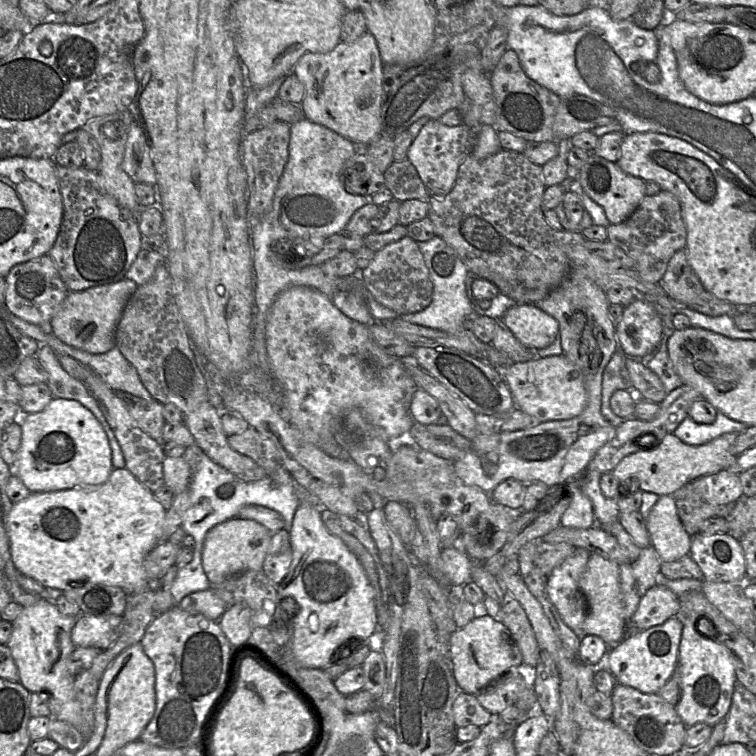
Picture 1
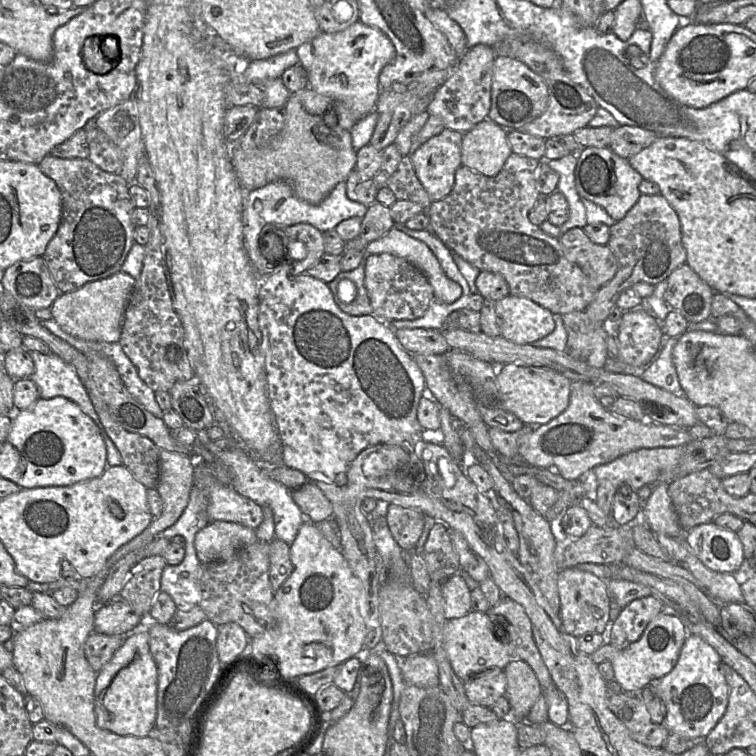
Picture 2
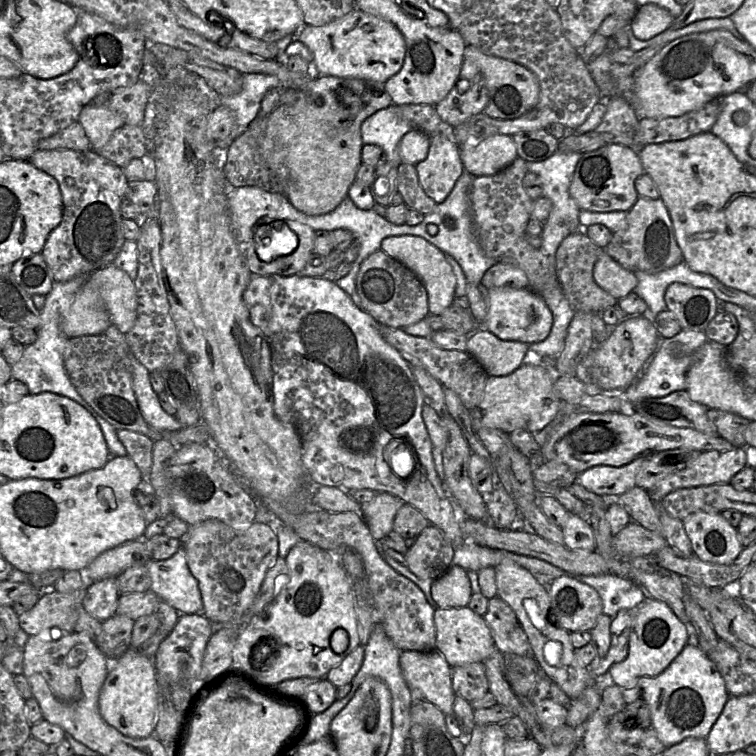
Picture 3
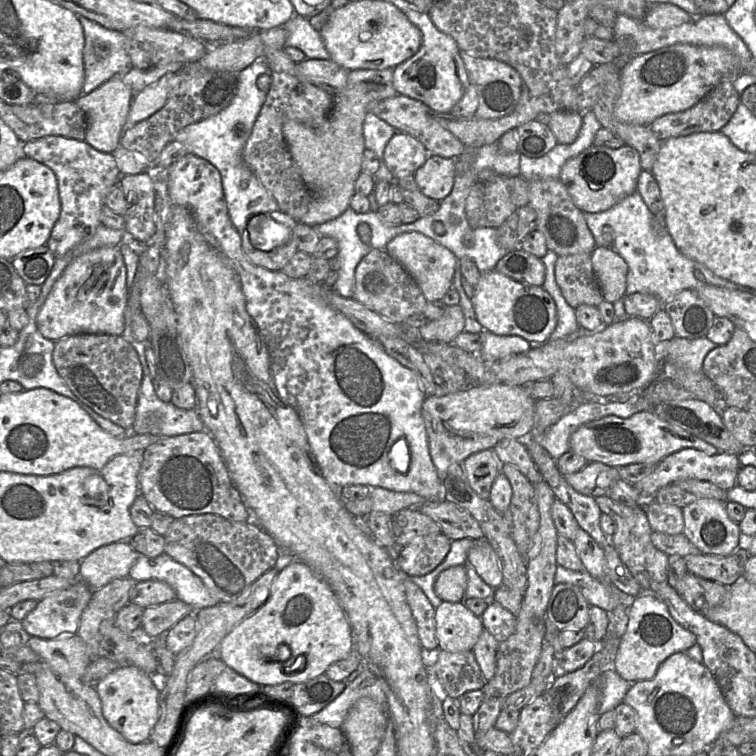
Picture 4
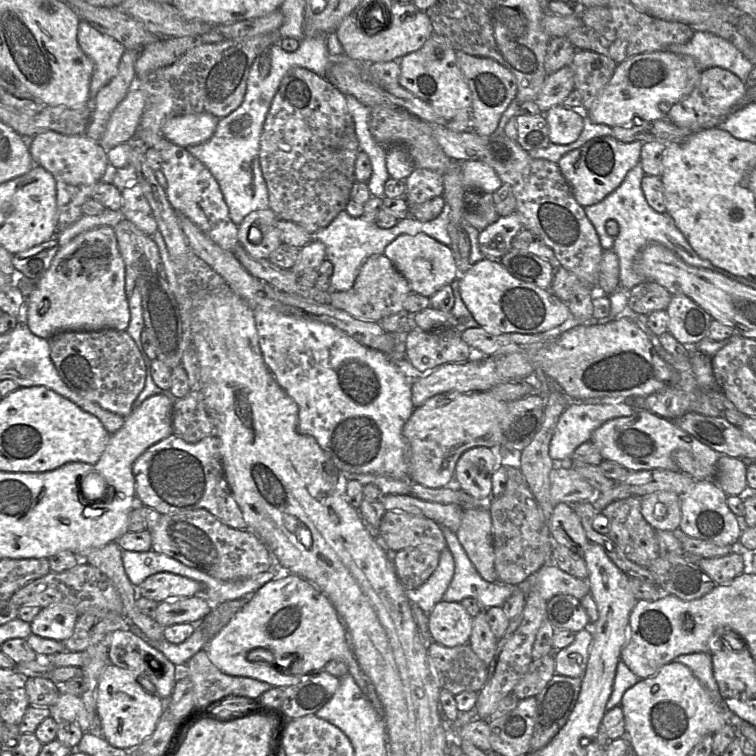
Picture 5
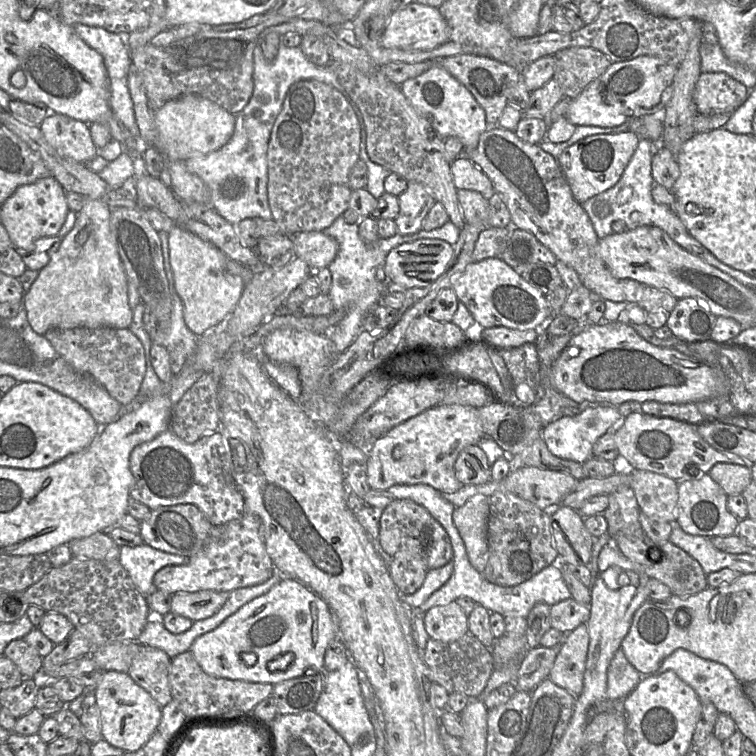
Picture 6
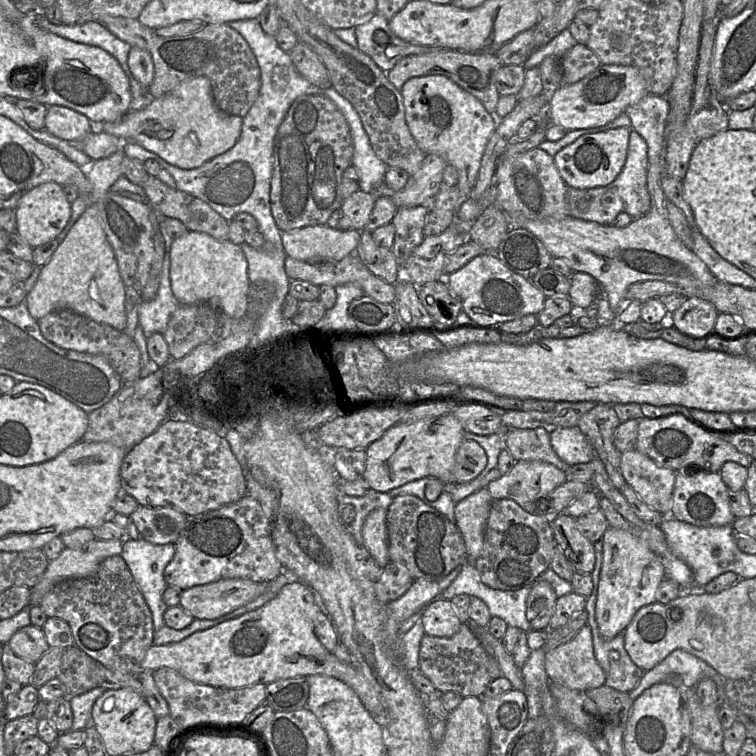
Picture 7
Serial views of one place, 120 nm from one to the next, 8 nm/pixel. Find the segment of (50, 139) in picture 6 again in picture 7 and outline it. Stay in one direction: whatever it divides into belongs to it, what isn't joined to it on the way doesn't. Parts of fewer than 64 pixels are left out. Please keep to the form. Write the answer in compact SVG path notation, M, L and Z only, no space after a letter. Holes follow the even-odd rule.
M61 105L47 106L44 129L69 142L82 140L92 132L90 120L84 114Z

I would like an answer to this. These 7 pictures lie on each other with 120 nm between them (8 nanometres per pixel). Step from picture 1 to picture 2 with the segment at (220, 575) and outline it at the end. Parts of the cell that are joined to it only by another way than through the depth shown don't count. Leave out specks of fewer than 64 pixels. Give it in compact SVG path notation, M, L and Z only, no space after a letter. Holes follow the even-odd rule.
M211 521L199 530L195 536L194 545L197 557L201 563L225 561L231 558L241 548L258 541L255 529L235 522Z

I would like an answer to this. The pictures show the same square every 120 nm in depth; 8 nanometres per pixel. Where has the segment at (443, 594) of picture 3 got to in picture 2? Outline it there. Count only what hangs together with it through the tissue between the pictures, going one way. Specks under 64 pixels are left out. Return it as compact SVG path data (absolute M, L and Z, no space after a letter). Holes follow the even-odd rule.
M460 572L444 580L441 587L446 620L463 617L472 611L471 590Z

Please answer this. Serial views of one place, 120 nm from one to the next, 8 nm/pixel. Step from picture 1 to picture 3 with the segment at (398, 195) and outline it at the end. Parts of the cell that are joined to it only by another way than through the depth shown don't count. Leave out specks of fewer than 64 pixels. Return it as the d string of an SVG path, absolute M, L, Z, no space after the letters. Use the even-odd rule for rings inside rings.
M401 163L398 166L396 188L409 209L417 210L423 215L433 212L436 203L420 187L415 165Z

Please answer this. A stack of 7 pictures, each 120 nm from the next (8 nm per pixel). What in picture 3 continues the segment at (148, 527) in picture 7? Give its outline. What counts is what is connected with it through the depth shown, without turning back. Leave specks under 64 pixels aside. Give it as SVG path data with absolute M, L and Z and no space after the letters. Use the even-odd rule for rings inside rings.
M216 519L190 525L180 538L191 574L198 582L203 615L216 628L244 626L246 611L253 604L271 564L278 557L278 537L269 525L253 522L248 527L232 527Z

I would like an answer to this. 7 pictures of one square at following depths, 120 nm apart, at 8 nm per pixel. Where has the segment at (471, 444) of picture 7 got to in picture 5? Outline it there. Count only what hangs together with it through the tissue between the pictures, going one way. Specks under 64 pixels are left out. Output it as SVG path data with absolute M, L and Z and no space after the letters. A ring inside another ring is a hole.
M479 446L464 452L456 463L453 485L478 501L488 501L492 495L492 475L499 465L495 450Z

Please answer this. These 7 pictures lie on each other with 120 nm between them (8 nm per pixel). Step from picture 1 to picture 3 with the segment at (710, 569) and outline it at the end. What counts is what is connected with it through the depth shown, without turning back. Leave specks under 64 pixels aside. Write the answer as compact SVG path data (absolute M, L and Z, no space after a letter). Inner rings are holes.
M695 512L683 522L693 553L702 561L730 564L743 549L737 528L721 513Z

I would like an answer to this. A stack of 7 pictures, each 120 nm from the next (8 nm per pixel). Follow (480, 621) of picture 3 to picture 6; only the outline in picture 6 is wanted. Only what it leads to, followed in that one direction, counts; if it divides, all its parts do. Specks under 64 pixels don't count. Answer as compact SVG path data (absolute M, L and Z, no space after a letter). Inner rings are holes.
M455 601L432 606L423 619L428 636L437 641L454 642L469 633L468 616Z

